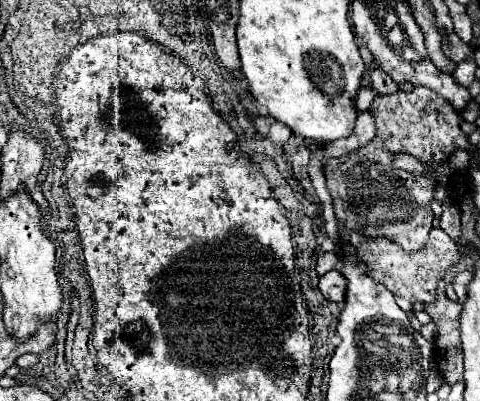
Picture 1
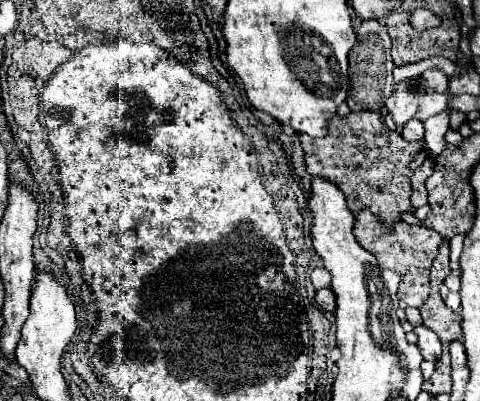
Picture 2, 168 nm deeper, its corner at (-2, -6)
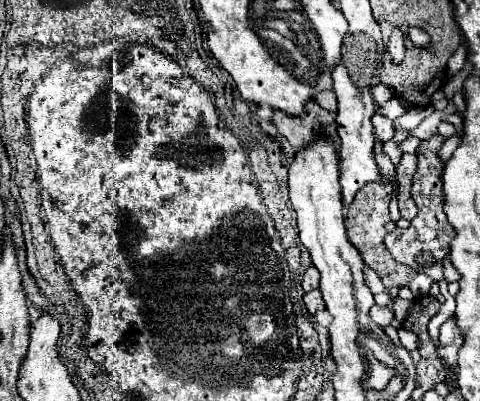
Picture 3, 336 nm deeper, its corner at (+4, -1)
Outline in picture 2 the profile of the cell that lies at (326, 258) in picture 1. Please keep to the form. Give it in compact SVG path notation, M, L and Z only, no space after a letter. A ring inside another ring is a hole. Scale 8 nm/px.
M314 268L314 270L312 270L310 280L312 280L314 288L316 288L316 290L320 290L320 288L330 286L330 280L332 280L332 278L330 278L330 272L328 272L326 268Z

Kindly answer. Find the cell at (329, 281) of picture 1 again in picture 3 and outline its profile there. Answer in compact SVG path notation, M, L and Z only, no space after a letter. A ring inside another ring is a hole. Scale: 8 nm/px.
M316 289L316 291L310 291L310 293L304 295L304 305L306 305L306 311L308 311L310 315L314 315L316 311L326 309L324 299L322 299L322 293L320 293L318 289Z

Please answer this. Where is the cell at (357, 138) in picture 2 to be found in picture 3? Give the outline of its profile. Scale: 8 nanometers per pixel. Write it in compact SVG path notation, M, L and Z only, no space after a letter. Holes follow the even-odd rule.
M310 99L304 105L304 113L298 117L286 115L278 109L274 109L272 115L272 123L278 129L280 135L284 135L290 145L294 145L294 149L302 149L302 145L306 145L308 141L312 141L312 137L318 137L320 133L326 135L334 135L332 139L338 141L336 137L336 113L322 109L314 99Z

